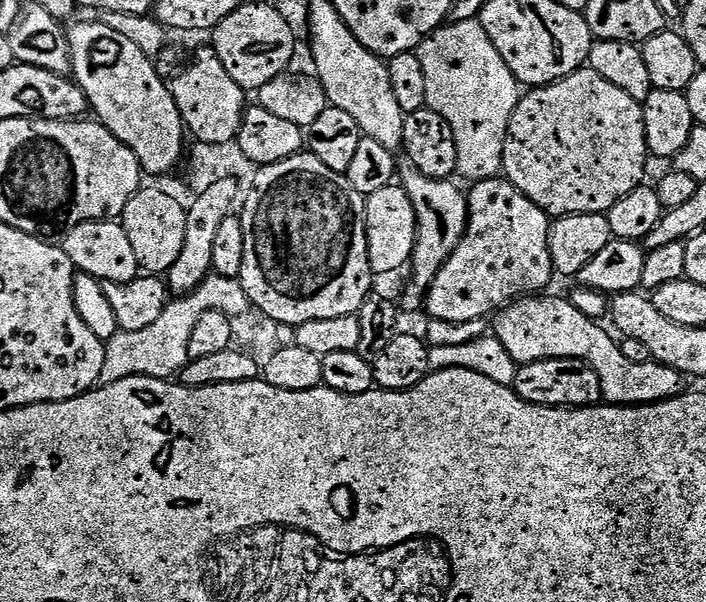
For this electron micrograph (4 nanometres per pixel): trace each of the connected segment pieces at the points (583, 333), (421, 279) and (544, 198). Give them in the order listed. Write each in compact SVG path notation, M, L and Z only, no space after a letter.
M533 294L513 300L508 307L495 313L494 334L502 346L506 346L510 358L514 358L517 366L558 358L584 360L598 374L600 394L603 403L608 406L659 404L661 400L671 400L673 396L681 395L681 373L665 364L639 364L631 360L616 345L617 337L603 328L603 323L582 314L582 310L578 310L571 299L564 297L563 300L560 296L548 295Z
M408 170L402 180L402 186L407 189L408 195L419 209L416 248L412 251L410 261L412 281L404 292L405 309L416 308L419 304L421 307L425 303L428 289L432 287L438 270L442 270L468 228L468 198L465 189L452 183L456 182L451 179L435 180L415 170Z
M590 66L552 84L533 87L529 92L532 92L529 96L521 95L520 105L510 118L504 147L502 172L519 192L525 192L539 208L559 218L579 212L607 214L614 202L641 187L644 167L650 161L641 101L614 82L608 82Z

